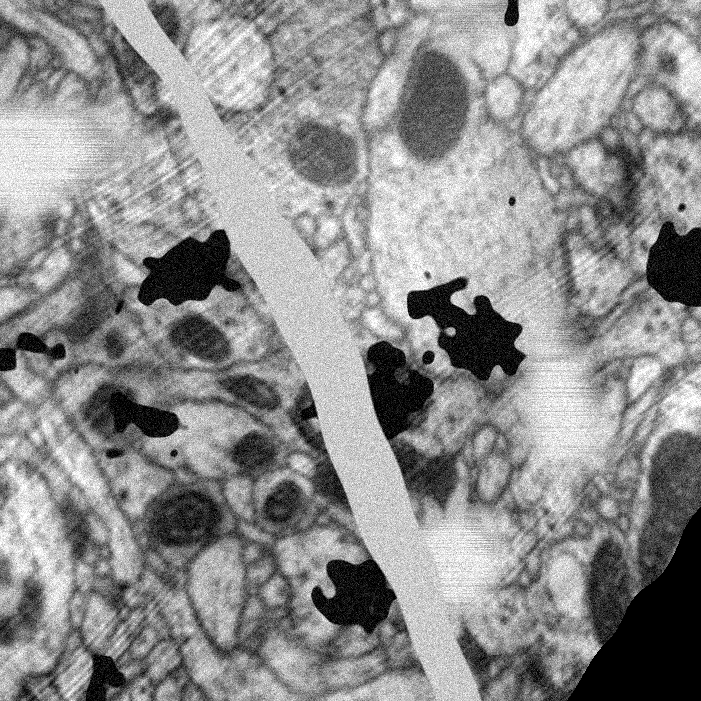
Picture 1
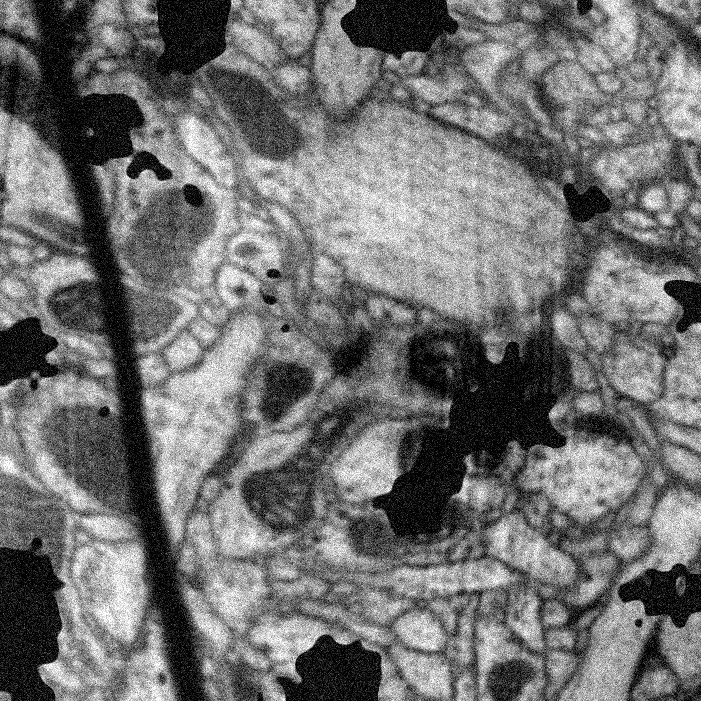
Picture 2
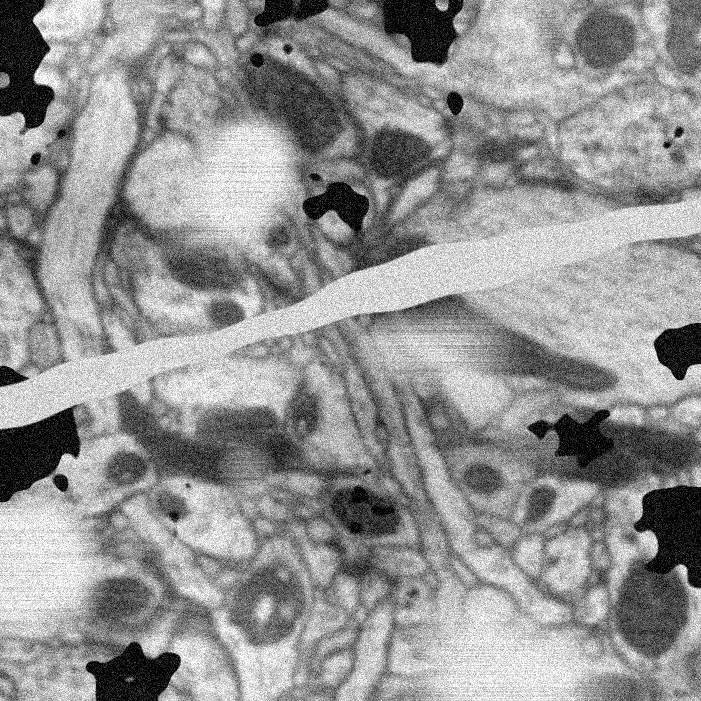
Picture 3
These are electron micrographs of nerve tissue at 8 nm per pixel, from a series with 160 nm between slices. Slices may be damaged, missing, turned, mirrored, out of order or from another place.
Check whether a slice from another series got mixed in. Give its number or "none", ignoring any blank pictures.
none

